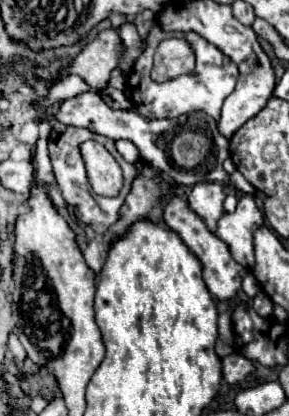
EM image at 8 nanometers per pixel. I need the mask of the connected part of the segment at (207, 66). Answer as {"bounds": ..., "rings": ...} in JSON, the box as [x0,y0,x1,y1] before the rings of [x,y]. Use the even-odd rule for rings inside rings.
{"bounds":[127,25,239,121],"rings":[[[155,25],[155,27],[151,27],[151,31],[147,35],[147,49],[141,53],[133,71],[127,77],[127,87],[131,91],[135,109],[147,119],[169,119],[169,117],[179,117],[179,115],[193,113],[193,111],[205,111],[215,121],[219,121],[221,105],[223,105],[225,97],[229,97],[233,93],[237,77],[239,77],[237,65],[229,57],[225,57],[215,45],[211,45],[207,39],[203,39],[201,35],[197,35],[197,33],[165,33]],[[171,37],[185,39],[189,43],[189,47],[195,53],[195,69],[193,69],[193,73],[181,75],[167,83],[155,83],[149,77],[149,73],[151,73],[151,43],[161,43],[163,39],[171,39]]]}

